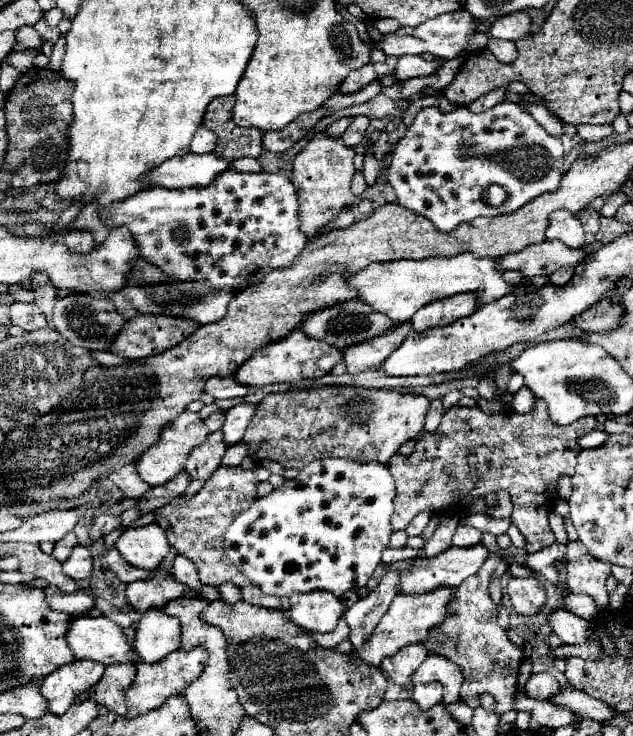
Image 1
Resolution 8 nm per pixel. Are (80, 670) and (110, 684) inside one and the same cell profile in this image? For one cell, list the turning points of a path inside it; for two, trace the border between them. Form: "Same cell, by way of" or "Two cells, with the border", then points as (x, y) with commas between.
Two cells, with the border (77, 701), (78, 696), (85, 694), (89, 689), (93, 688), (93, 685), (96, 685), (101, 680), (106, 668)

